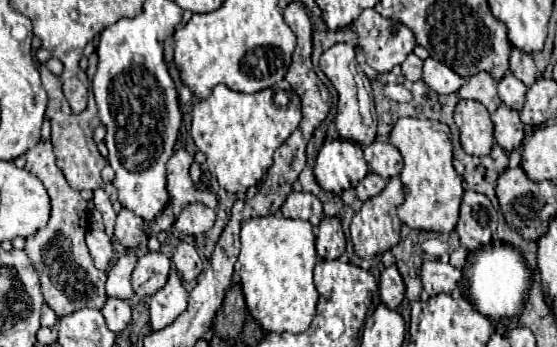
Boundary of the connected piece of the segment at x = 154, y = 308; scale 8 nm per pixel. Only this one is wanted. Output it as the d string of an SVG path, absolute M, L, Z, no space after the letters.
M172 269L168 283L150 297L150 329L152 331L160 331L164 327L168 327L180 313L186 311L186 299L188 299L188 291L182 285L180 275Z

